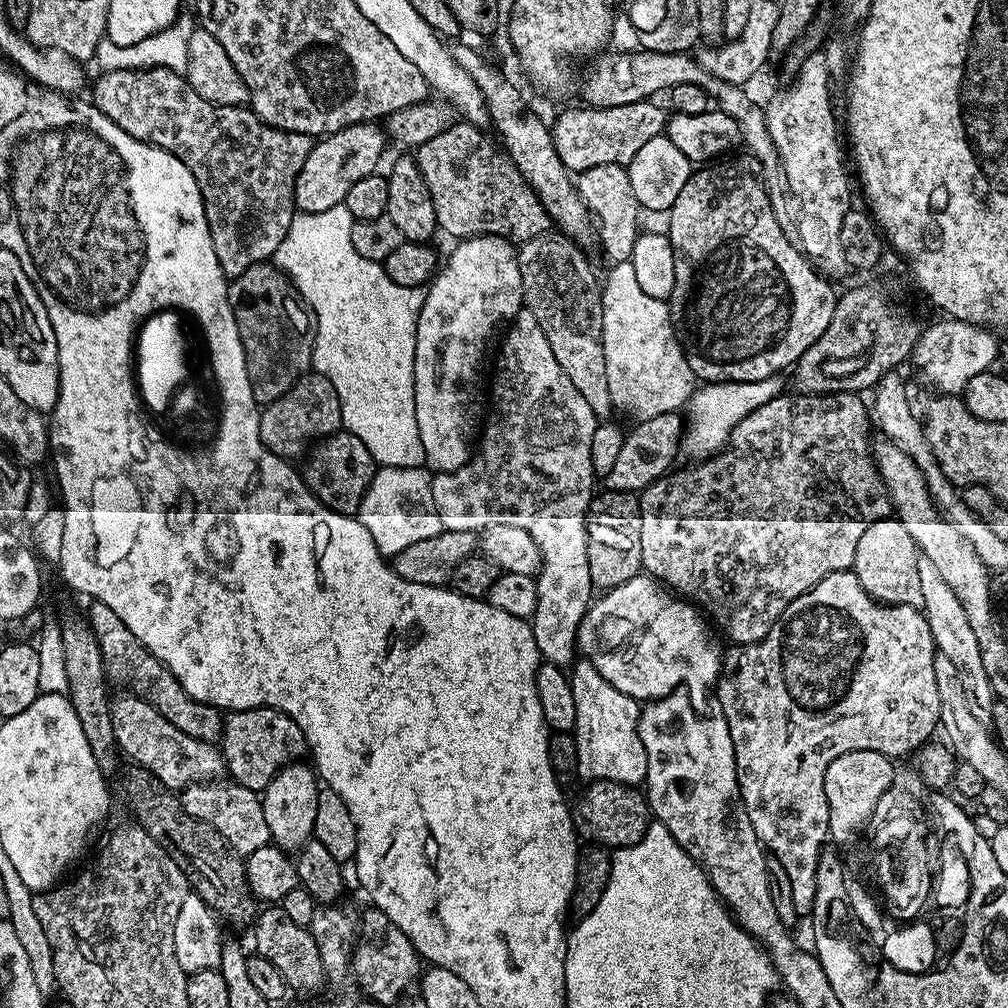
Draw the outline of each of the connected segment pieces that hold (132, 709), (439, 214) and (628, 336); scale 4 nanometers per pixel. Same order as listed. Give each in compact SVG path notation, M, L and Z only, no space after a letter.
M120 694L112 700L112 721L114 722L114 738L116 747L120 749L125 757L128 756L139 767L150 770L158 782L162 782L166 787L173 790L183 790L192 784L207 784L215 781L219 772L225 771L224 757L221 749L216 744L207 744L198 738L190 738L190 734L182 734L174 722L166 722L158 710L150 702L146 702L140 696L131 694Z
M455 122L415 149L416 166L420 169L434 202L437 229L448 236L456 236L455 238L501 236L509 242L523 242L549 231L553 223L542 202L536 197L536 192L528 185L522 173L505 159L494 140L492 145L491 138L484 131L483 127L475 124Z
M631 260L609 267L608 281L602 284L602 346L606 358L606 383L610 385L610 398L613 409L630 412L637 421L649 420L658 414L679 413L687 405L688 399L698 387L696 375L686 362L684 349L672 326L672 313L669 305L642 291L642 285L634 274Z

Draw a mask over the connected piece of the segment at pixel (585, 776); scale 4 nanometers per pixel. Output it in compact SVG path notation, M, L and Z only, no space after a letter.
M577 659L570 668L574 690L578 746L578 777L581 781L609 780L629 786L640 786L648 779L648 755L640 737L641 701L622 694L618 686L610 686L592 663Z

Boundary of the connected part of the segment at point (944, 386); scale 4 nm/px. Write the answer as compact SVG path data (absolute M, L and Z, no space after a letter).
M940 318L937 324L923 329L914 350L911 363L916 363L918 371L924 375L929 389L945 396L963 393L965 386L974 378L974 374L982 374L993 367L996 360L996 340L987 327L968 324L964 320Z

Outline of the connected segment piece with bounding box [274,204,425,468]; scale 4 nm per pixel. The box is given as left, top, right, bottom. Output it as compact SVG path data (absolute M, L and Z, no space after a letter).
M344 204L330 206L330 210L322 210L318 214L297 211L292 217L286 238L282 238L282 242L276 245L274 263L292 281L297 292L300 293L300 299L304 301L314 317L312 368L322 373L326 378L330 378L334 390L338 390L338 398L342 406L342 418L344 419L343 427L358 438L362 438L362 446L366 446L366 450L370 450L370 454L377 465L386 468L419 468L425 463L425 458L422 438L418 434L418 418L414 406L414 354L416 353L418 314L424 305L425 289L423 287L398 286L398 282L394 282L388 277L381 261L362 258L362 254L358 254L358 250L354 250L354 242L350 242L350 230L353 223L350 210L346 210Z

